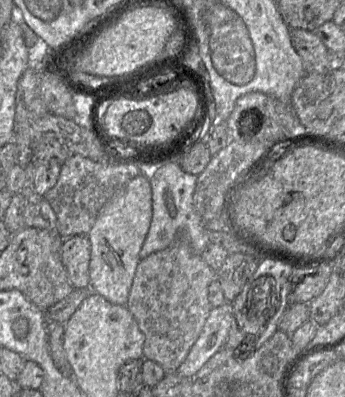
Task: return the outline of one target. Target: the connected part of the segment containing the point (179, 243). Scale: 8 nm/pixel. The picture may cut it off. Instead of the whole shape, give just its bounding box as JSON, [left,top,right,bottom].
[127,236,216,372]

